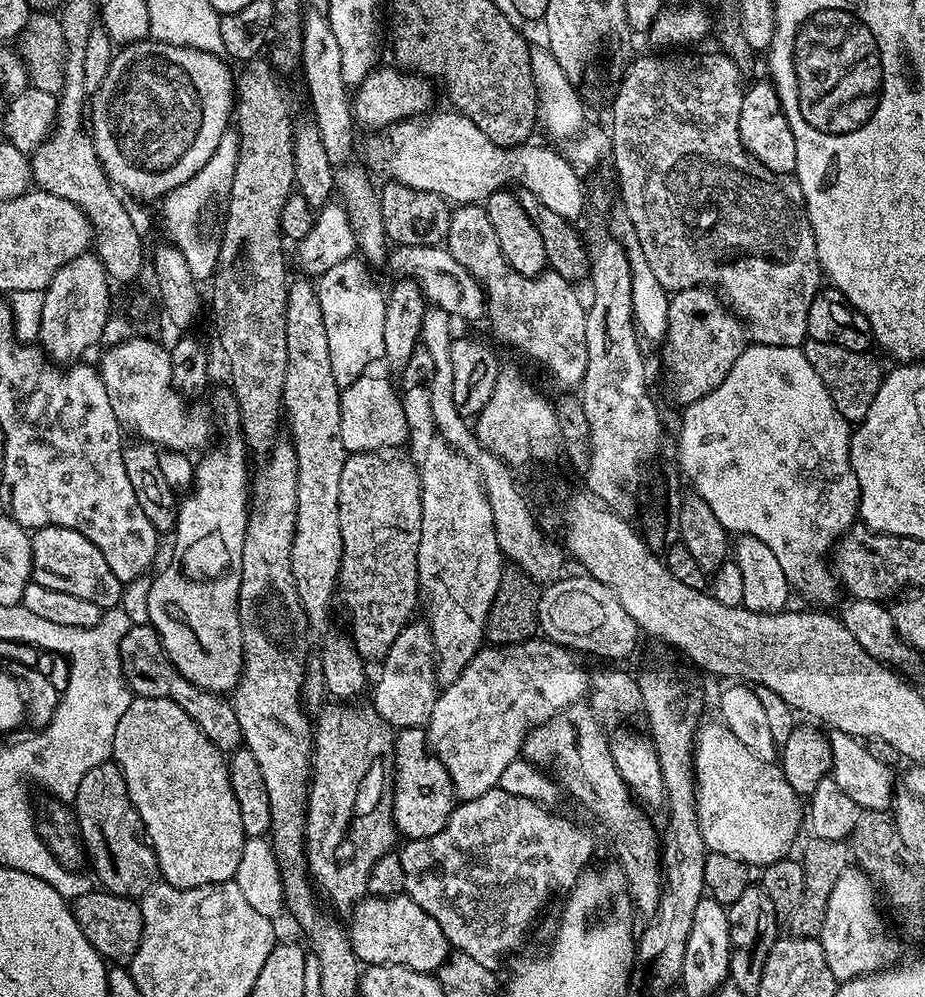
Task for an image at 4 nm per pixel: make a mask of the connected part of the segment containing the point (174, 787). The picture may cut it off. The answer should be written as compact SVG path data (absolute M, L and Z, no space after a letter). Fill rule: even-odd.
M133 695L130 706L126 706L126 714L122 714L122 719L118 721L118 727L114 730L111 759L120 767L120 773L124 775L128 797L138 810L140 820L144 824L144 835L156 855L163 883L175 888L201 888L207 884L229 883L235 877L240 848L246 839L239 814L238 800L231 788L231 774L228 772L229 761L226 759L225 753L221 752L218 746L214 746L214 742L210 742L206 738L206 734L202 734L202 730L190 718L190 714L186 714L186 710L182 710L182 706L178 706L178 702L174 702L171 698L146 698Z

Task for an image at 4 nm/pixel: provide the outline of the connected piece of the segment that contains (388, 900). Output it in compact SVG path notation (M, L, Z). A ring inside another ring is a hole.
M405 894L399 896L365 895L357 900L356 907L351 909L351 916L352 921L347 921L346 924L348 941L352 943L352 952L361 965L397 964L398 966L406 966L415 972L432 974L442 967L444 960L449 956L450 945L441 926L438 926L438 922L430 914L424 913L417 902L412 901Z

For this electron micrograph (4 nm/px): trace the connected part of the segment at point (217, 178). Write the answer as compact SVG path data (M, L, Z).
M235 131L224 132L222 142L218 142L218 150L214 150L210 162L206 162L206 166L202 166L202 170L198 170L198 174L194 174L194 178L190 178L190 182L182 182L182 186L170 190L159 205L164 214L164 228L168 231L167 239L182 250L182 254L186 258L186 266L190 266L190 274L194 274L197 281L200 282L207 281L216 273L218 244L215 239L207 240L206 237L200 236L199 230L196 229L196 223L203 218L208 203L219 192L220 195L227 193L228 189L232 187L232 179L236 173L237 155L238 137Z

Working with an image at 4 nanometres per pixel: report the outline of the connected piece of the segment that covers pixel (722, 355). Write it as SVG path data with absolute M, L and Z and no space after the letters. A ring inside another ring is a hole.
M687 288L671 293L670 297L668 329L662 344L664 368L668 371L668 384L672 387L673 398L680 406L687 406L710 394L710 390L717 388L726 378L726 374L730 374L734 362L738 362L738 358L744 353L746 329L743 320L711 288Z

